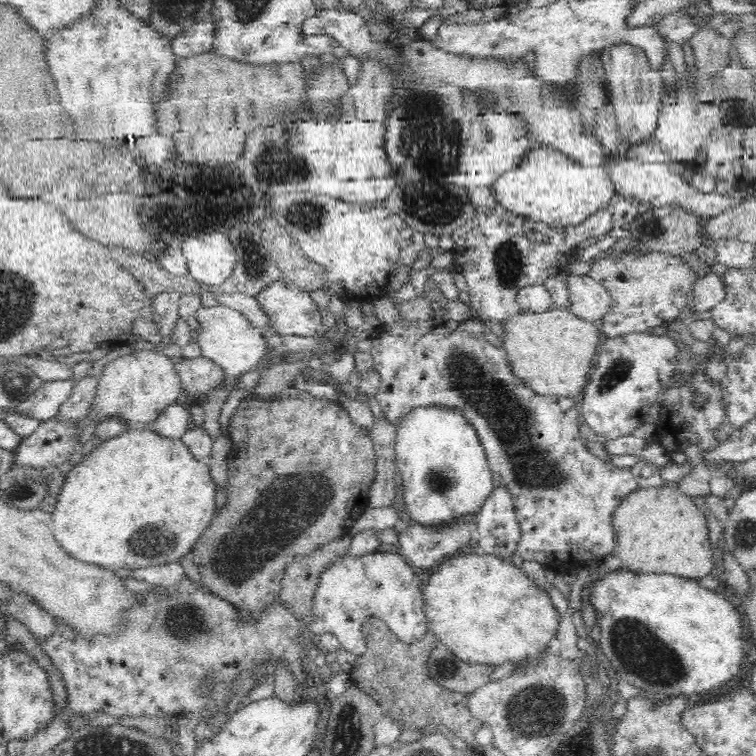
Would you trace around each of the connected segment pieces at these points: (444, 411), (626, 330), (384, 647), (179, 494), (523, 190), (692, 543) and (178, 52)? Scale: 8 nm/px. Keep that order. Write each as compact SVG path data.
M427 405L407 413L397 425L395 452L396 465L403 481L403 504L412 523L438 526L466 514L476 514L494 490L492 470L484 445L474 425L470 424L460 409Z
M661 250L650 252L612 252L610 256L592 264L589 275L601 282L613 300L610 310L598 322L600 332L608 339L632 333L645 333L648 328L662 324L671 326L684 308L693 302L694 283L698 280L696 272L680 256L667 254Z
M368 618L360 632L366 639L367 651L356 658L349 673L355 687L368 691L378 701L382 714L412 730L420 730L428 724L436 724L446 730L448 724L460 739L470 738L470 734L476 732L476 726L470 728L473 717L469 709L470 694L446 689L430 676L428 659L439 645L433 632L428 630L418 642L408 644L402 642L380 618Z
M145 427L130 428L125 433L103 442L99 447L83 457L79 464L74 468L72 467L65 475L65 481L57 496L55 508L51 512L53 518L51 529L54 532L54 539L60 543L66 553L74 556L76 560L88 564L100 564L101 567L106 569L125 568L133 571L149 566L160 566L176 562L193 550L198 540L200 540L200 536L204 534L204 530L210 526L210 522L214 518L216 483L212 480L210 473L211 469L206 460L194 457L181 439L164 437Z
M539 144L534 146L534 150L528 150L524 154L524 158L520 158L514 168L502 173L498 180L494 180L490 184L490 189L494 193L497 204L503 206L507 211L528 221L558 227L569 227L584 223L584 220L587 220L594 212L604 208L616 193L606 168L584 167L563 152Z
M665 483L663 486L635 490L618 505L611 525L615 528L617 545L612 555L621 560L622 568L627 571L701 579L714 568L706 517L692 497L675 485Z
M204 20L178 33L171 45L177 58L197 56L200 52L208 52L213 47L215 39L215 20Z

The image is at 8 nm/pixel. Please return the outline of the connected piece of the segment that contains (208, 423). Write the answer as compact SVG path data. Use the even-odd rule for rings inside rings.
M226 377L220 388L208 394L206 403L203 405L204 429L212 439L221 436L220 414L222 414L222 408L227 402L230 392L236 388L237 380L238 377Z

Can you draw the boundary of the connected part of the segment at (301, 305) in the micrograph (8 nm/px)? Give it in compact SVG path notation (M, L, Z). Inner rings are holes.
M278 278L270 284L266 284L255 296L258 305L268 317L269 331L281 336L312 336L320 337L330 335L331 331L322 323L322 311L312 300L311 293L301 289L294 281L286 278Z

